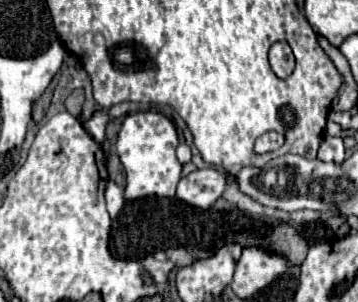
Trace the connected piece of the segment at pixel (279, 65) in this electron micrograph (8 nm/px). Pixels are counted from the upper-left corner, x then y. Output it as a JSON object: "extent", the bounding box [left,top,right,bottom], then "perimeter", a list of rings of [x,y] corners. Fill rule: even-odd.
{"extent":[269,44,295,78],"perimeter":[[[275,44],[269,50],[269,62],[271,62],[273,72],[279,78],[287,78],[291,74],[291,70],[295,68],[295,58],[293,58],[293,52],[287,44]]]}

